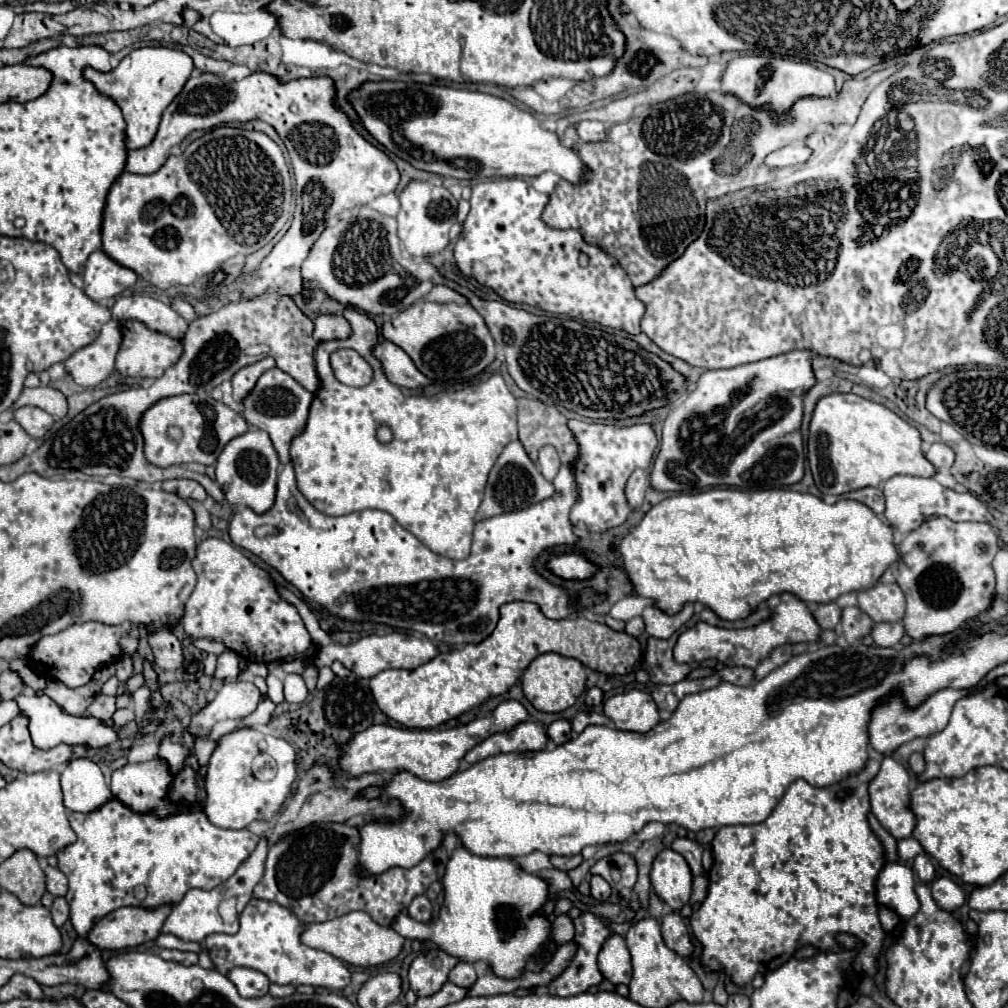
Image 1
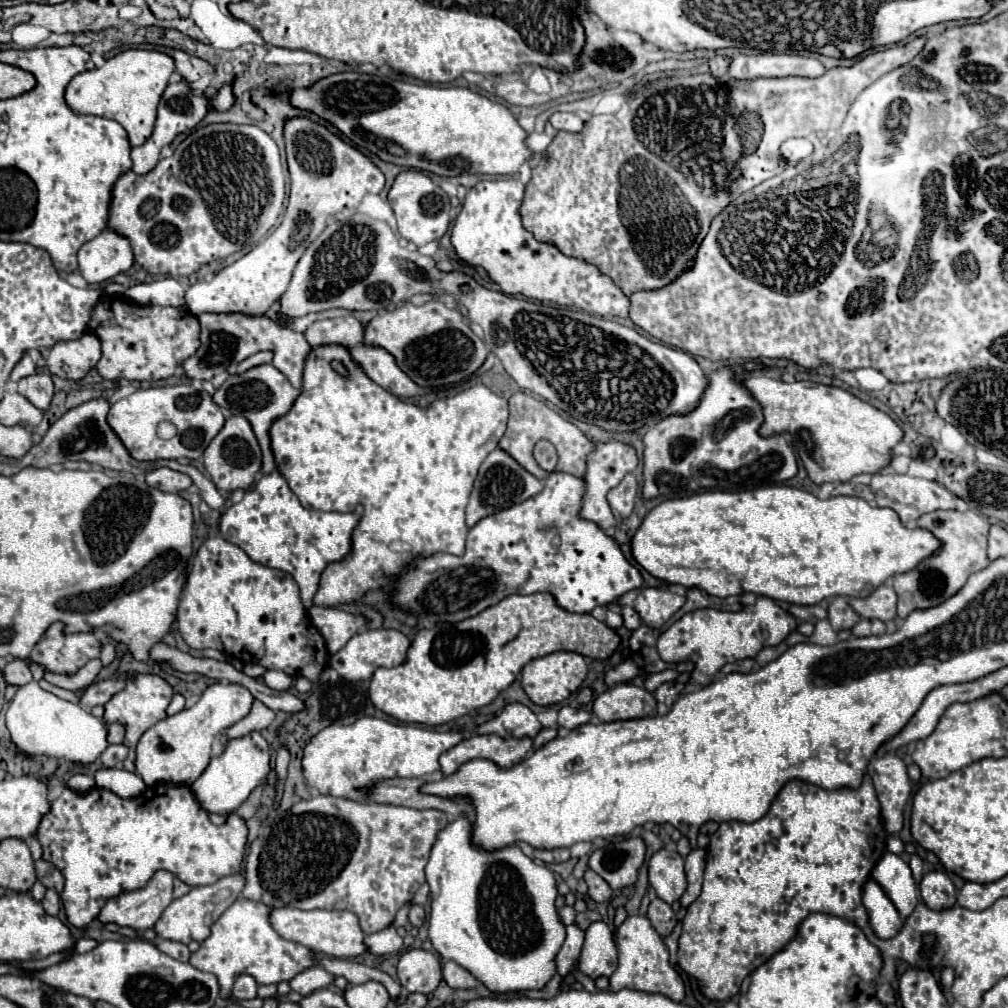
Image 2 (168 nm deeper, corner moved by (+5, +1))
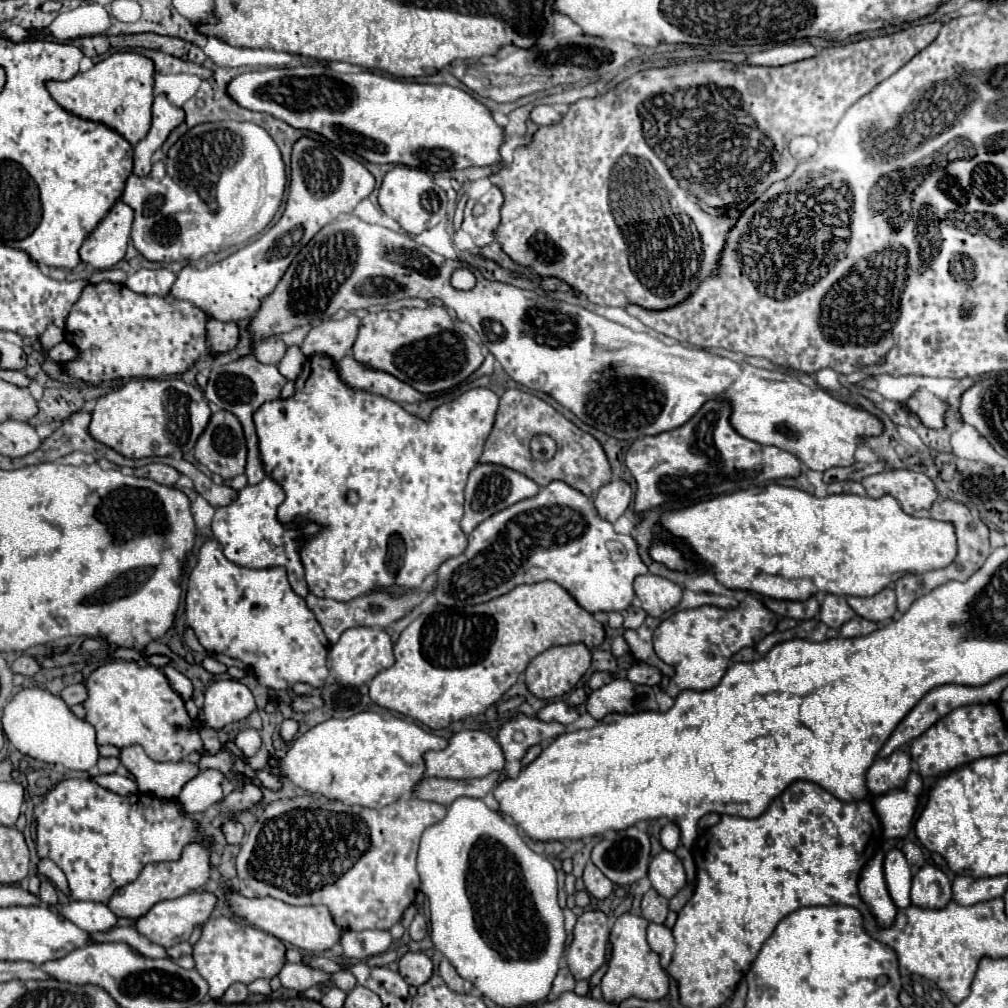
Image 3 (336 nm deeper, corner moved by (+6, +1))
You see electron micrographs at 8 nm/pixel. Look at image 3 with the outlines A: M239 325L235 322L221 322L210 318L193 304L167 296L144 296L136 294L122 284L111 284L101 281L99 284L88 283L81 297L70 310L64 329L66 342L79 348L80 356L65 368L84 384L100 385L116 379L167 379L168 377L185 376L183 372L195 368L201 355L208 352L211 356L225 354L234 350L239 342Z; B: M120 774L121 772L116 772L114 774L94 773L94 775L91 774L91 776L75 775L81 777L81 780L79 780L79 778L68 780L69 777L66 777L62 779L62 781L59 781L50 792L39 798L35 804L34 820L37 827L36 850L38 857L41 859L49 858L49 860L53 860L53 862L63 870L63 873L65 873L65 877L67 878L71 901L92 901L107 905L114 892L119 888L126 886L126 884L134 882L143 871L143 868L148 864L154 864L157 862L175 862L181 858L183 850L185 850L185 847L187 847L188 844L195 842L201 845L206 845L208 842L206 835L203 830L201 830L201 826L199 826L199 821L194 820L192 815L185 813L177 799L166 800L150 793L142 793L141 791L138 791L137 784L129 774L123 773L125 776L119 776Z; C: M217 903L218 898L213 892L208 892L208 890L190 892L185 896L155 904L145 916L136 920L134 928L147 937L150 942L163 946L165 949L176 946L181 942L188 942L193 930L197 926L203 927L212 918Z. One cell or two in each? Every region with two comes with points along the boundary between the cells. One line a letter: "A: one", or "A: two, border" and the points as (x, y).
A: two, border (208, 317), (205, 323), (207, 351)
B: two, border (90, 776), (97, 784), (115, 793), (130, 794), (138, 792)
C: one

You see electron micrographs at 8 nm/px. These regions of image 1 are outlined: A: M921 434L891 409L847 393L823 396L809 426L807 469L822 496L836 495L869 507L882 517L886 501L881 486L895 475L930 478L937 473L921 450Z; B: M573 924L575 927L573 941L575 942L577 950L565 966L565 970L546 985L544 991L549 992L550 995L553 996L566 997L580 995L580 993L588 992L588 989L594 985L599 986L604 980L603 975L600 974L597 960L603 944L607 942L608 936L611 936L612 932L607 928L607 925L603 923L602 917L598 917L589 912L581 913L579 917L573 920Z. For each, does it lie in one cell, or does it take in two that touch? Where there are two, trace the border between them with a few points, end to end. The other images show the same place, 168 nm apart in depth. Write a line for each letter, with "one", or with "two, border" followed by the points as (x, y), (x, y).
A: two, border (880, 487), (865, 486), (849, 490), (840, 496)
B: one

